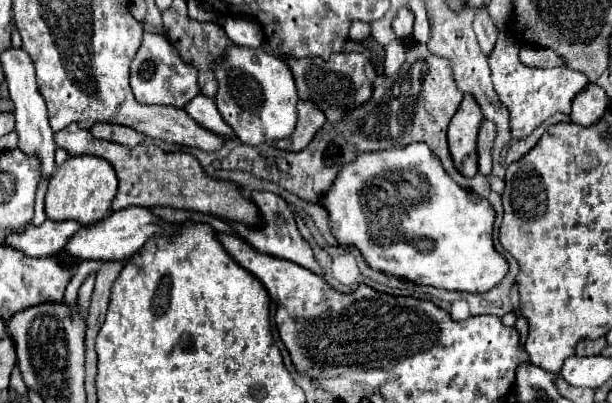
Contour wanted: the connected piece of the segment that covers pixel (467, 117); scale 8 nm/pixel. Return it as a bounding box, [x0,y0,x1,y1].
[448,96,484,178]

